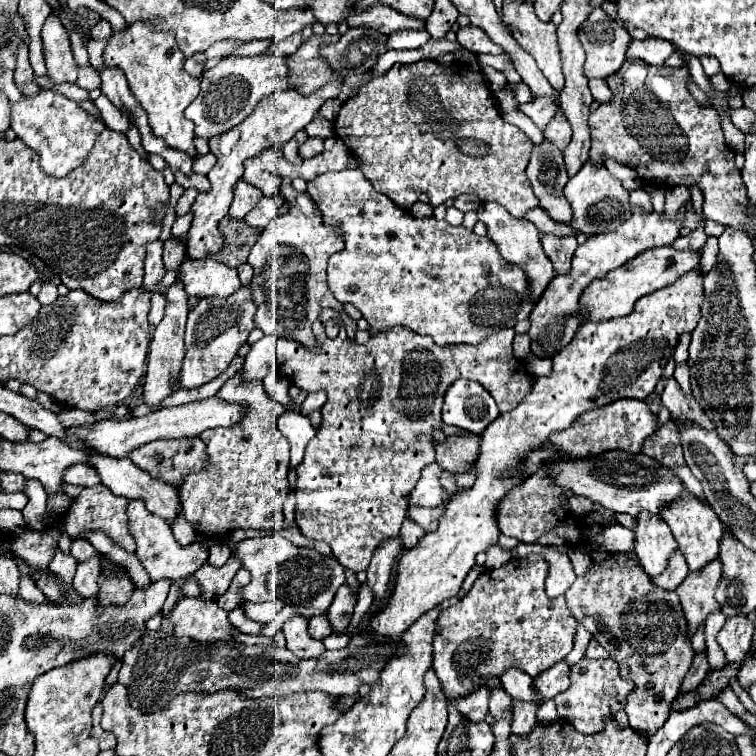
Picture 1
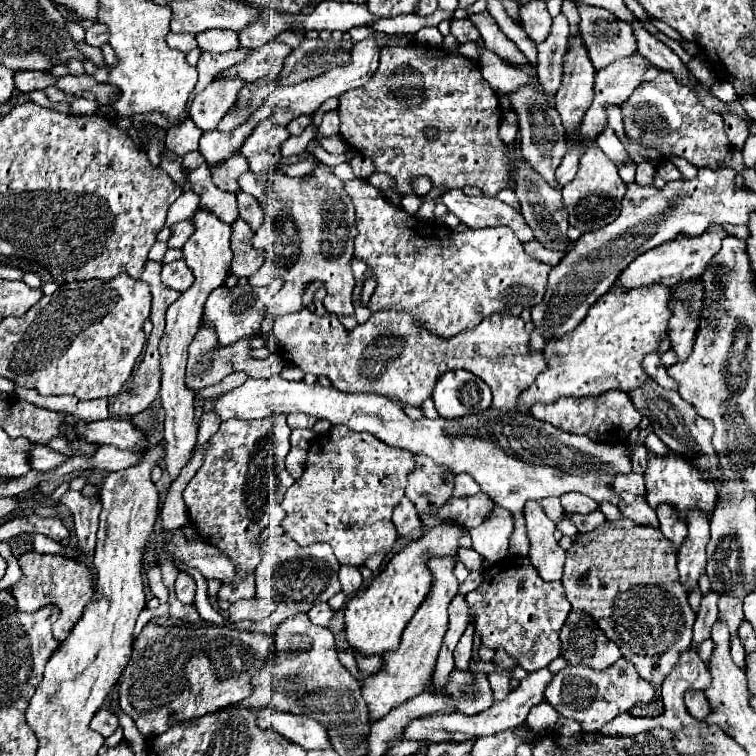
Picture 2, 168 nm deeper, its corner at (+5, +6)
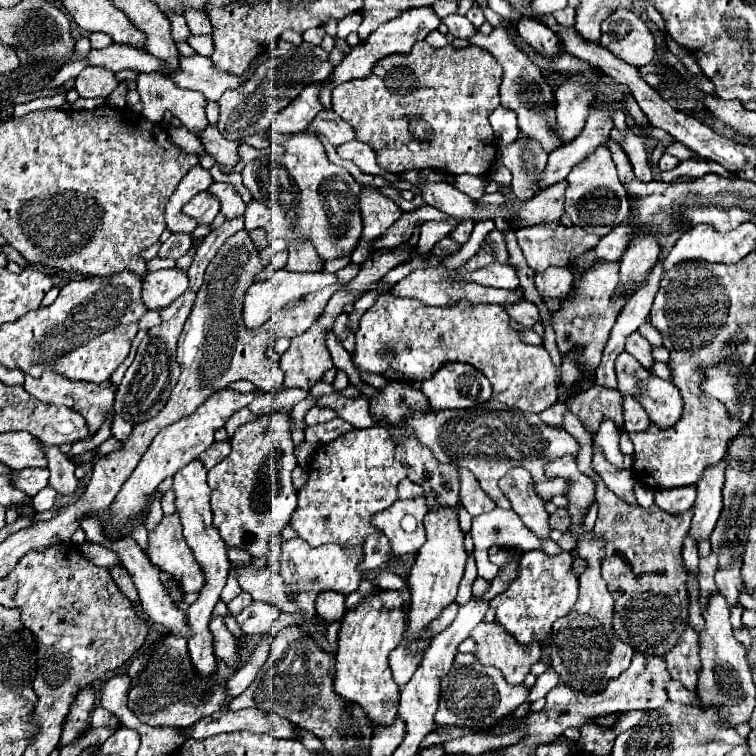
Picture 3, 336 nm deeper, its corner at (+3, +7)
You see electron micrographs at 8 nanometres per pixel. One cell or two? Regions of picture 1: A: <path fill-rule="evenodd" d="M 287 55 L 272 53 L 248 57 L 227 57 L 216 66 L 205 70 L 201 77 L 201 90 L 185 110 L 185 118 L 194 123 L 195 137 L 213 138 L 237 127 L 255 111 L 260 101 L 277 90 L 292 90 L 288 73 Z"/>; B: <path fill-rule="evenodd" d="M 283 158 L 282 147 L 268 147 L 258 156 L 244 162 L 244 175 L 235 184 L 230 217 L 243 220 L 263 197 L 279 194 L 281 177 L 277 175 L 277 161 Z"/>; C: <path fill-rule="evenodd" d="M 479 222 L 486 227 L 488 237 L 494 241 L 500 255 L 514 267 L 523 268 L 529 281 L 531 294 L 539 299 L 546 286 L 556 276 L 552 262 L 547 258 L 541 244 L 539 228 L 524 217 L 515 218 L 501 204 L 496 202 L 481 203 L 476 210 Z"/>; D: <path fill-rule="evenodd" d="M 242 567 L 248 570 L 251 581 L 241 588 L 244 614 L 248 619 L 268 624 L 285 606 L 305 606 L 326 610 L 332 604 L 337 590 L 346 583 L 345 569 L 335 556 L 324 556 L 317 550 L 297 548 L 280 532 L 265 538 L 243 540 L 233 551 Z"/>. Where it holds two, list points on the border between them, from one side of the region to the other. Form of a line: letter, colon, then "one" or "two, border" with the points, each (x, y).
A: one
B: two, border (242, 179), (257, 187), (263, 196)
C: one
D: two, border (243, 601), (254, 602), (276, 598), (283, 604)

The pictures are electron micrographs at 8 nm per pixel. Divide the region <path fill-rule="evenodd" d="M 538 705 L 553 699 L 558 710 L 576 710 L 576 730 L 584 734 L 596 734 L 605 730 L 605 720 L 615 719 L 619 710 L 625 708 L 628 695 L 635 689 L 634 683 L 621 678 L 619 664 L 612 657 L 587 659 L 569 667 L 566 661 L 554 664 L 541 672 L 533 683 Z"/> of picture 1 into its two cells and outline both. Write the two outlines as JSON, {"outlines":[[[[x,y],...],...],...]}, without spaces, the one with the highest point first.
{"outlines":[[[[583,657],[571,666],[568,690],[557,694],[553,702],[558,710],[576,710],[576,730],[584,734],[596,734],[605,730],[605,720],[615,719],[619,710],[625,708],[628,695],[635,689],[634,683],[621,678],[619,664],[612,657],[587,659]]],[[[566,661],[554,664],[552,668],[548,668],[545,672],[541,672],[534,678],[533,687],[537,696],[538,705],[545,700],[554,699],[557,694],[561,694],[568,690],[570,686],[570,670],[569,663]]]]}

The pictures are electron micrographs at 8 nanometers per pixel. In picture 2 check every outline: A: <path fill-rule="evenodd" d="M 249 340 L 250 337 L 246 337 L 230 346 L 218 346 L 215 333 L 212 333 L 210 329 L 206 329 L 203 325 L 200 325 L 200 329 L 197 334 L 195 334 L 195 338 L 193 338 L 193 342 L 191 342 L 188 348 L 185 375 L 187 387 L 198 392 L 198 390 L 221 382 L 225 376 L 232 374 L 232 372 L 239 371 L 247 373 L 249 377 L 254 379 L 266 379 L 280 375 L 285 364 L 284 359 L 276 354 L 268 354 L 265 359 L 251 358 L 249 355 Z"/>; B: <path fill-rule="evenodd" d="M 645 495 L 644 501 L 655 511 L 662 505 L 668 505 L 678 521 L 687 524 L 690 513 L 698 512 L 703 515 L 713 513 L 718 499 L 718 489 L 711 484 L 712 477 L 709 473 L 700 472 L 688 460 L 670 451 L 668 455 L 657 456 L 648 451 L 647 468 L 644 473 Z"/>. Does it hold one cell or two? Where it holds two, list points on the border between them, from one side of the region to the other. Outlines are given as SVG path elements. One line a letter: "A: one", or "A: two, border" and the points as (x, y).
A: one
B: one

